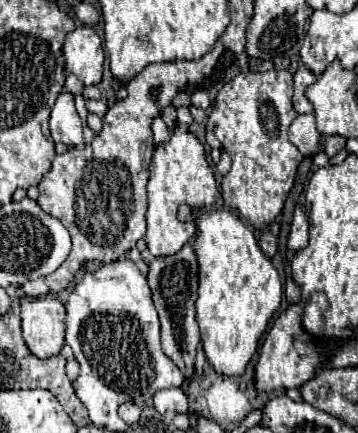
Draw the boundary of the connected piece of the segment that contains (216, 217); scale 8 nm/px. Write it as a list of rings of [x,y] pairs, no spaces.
[[[188,206],[180,208],[178,214],[182,220],[192,220],[198,228],[194,238],[194,250],[200,264],[200,286],[198,286],[198,300],[196,300],[196,318],[200,326],[200,338],[204,346],[204,354],[212,368],[220,376],[242,376],[246,372],[248,362],[258,350],[258,342],[268,328],[268,322],[276,314],[282,302],[282,282],[272,266],[270,258],[264,256],[260,250],[254,233],[232,210],[202,210],[192,212]]]

